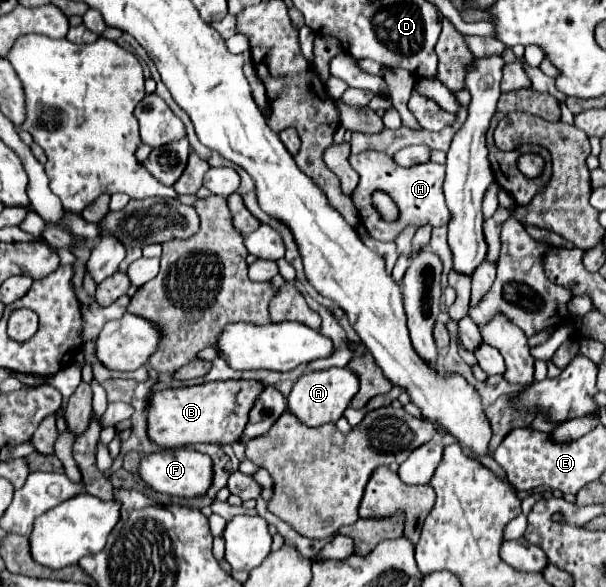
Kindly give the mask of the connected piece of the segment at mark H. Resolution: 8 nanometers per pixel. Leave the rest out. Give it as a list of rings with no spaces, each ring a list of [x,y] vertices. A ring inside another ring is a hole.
[[[371,149],[351,155],[349,161],[351,161],[353,169],[359,173],[359,185],[355,187],[351,199],[359,211],[359,221],[369,229],[373,239],[395,241],[397,235],[409,225],[441,227],[441,225],[449,223],[449,209],[445,207],[445,197],[441,195],[445,165],[423,163],[423,165],[415,165],[415,167],[407,169],[407,167],[399,167],[387,153],[371,151]],[[373,191],[385,191],[397,203],[399,219],[395,219],[393,223],[387,223],[381,219],[381,215],[377,215],[377,209],[373,207]]]

